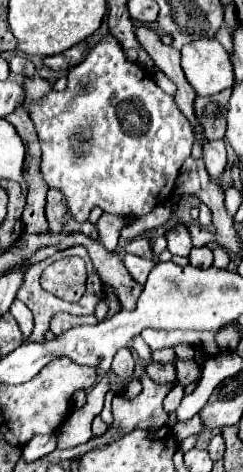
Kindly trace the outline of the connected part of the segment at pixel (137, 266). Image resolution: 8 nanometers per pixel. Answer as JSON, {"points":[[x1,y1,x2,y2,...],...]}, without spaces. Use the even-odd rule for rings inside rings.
{"points":[[125,255,123,263,125,263,127,271,131,273,131,277,133,277,139,285,143,285,143,283,147,281,149,271,153,269,153,265,155,265,157,261,155,261,155,259,143,259,143,257,137,257,137,255]]}

